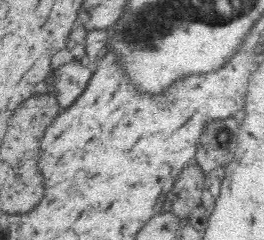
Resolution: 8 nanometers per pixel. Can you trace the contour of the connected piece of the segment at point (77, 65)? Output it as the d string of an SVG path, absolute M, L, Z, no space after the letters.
M80 60L59 67L55 71L55 95L59 107L71 107L73 101L85 91L91 76L91 71L85 68Z

